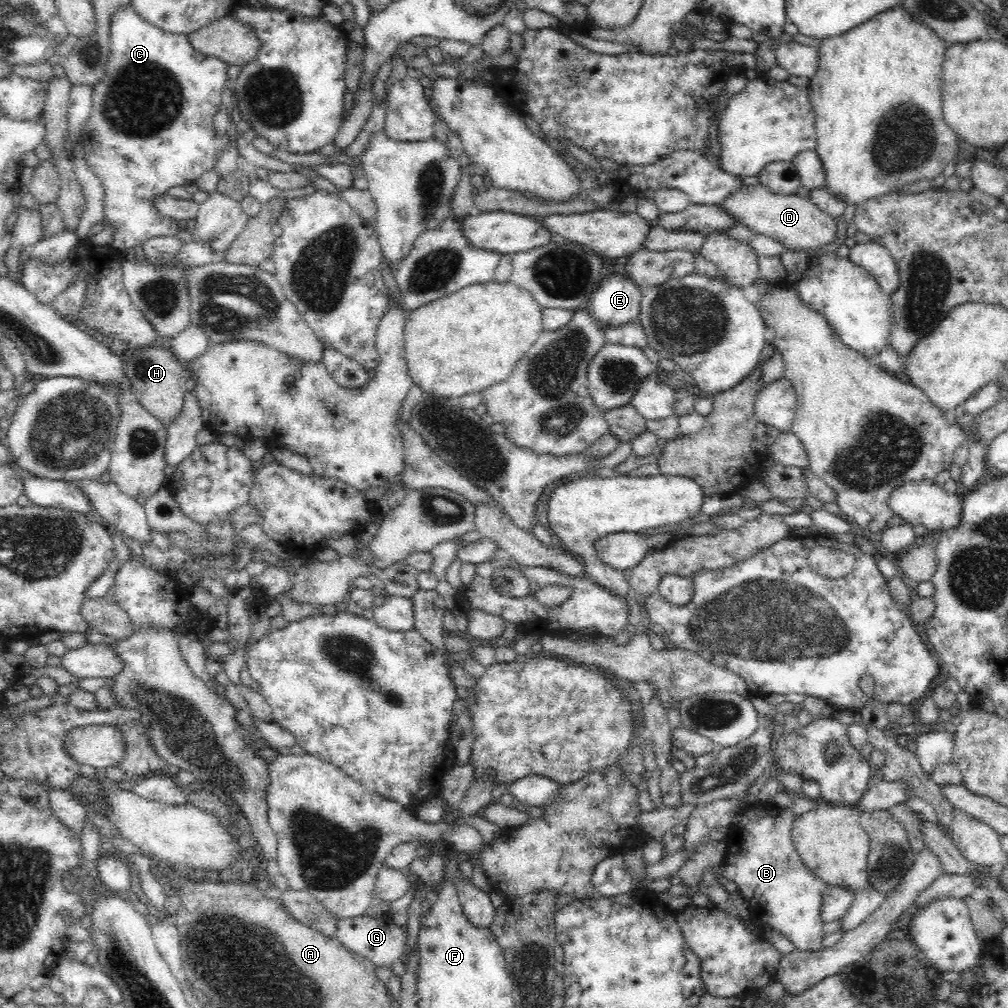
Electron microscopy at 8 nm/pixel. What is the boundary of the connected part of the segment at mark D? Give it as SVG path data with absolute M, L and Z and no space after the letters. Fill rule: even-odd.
M760 184L742 186L742 189L732 193L718 206L730 214L731 218L735 218L739 225L749 227L756 234L770 236L788 249L813 252L838 241L834 218L797 194L772 193Z

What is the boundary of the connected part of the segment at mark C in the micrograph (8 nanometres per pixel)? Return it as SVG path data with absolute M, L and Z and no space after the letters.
M126 6L124 10L118 10L112 20L110 20L110 42L109 42L109 59L105 66L106 74L99 81L96 81L92 87L92 106L91 113L86 120L85 125L81 128L81 134L84 138L83 150L85 151L85 161L88 168L94 172L94 175L101 181L105 198L104 198L104 215L112 227L113 236L110 240L110 248L114 251L125 252L131 248L142 245L146 240L155 238L156 236L177 236L178 224L173 219L165 218L155 208L155 199L163 194L167 194L172 187L197 182L202 174L206 174L206 170L214 167L218 159L222 156L228 145L227 134L216 135L214 132L214 123L212 118L216 112L222 108L220 105L220 94L230 81L227 77L227 67L224 61L218 57L202 55L198 53L198 49L194 49L194 45L190 43L190 37L187 34L168 33L152 23L144 20L132 6Z

